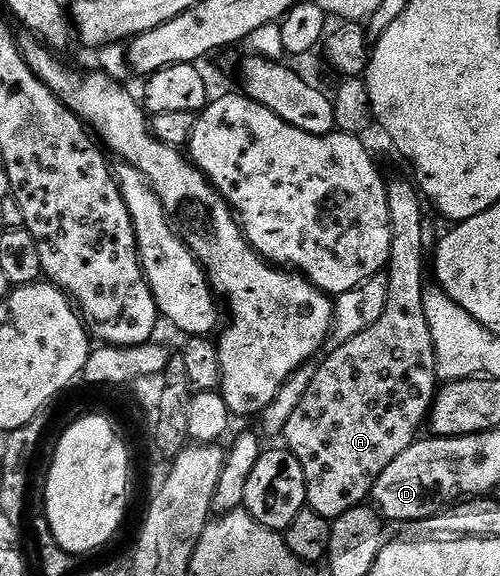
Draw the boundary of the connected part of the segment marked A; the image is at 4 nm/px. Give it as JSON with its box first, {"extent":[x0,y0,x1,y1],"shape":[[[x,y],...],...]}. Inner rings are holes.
{"extent":[281,178,437,520],"shape":[[[392,178],[387,184],[389,225],[391,226],[391,260],[387,262],[385,268],[387,276],[385,313],[381,313],[381,317],[377,317],[377,321],[373,321],[373,325],[369,325],[369,329],[361,329],[361,333],[357,333],[357,337],[340,342],[338,344],[339,348],[323,364],[320,362],[316,366],[315,375],[305,389],[305,397],[301,397],[301,401],[297,401],[297,409],[289,417],[289,425],[285,425],[281,436],[282,442],[287,442],[284,443],[286,450],[291,451],[293,457],[297,457],[297,461],[301,461],[301,469],[305,469],[307,507],[312,511],[321,513],[321,517],[329,520],[341,517],[341,513],[349,513],[349,509],[364,506],[370,500],[371,491],[375,487],[377,477],[381,477],[381,473],[385,473],[385,469],[389,469],[392,461],[397,457],[401,457],[401,453],[405,453],[405,449],[409,449],[409,445],[415,443],[417,436],[420,434],[419,426],[422,423],[424,426],[431,410],[431,402],[435,399],[437,361],[435,360],[435,350],[433,349],[433,333],[429,333],[429,321],[425,321],[425,301],[423,300],[425,290],[425,282],[423,283],[423,254],[425,254],[423,245],[423,229],[425,226],[423,207],[425,208],[425,203],[421,198],[418,186],[410,178],[407,179],[394,180]]]}

